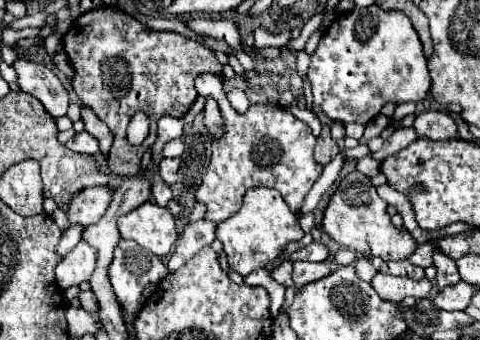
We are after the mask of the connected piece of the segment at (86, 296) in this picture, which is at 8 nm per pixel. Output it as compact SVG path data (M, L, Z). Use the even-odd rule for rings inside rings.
M92 290L80 292L78 298L80 298L80 302L82 302L82 308L84 308L84 310L90 310L90 314L94 314L94 310L98 310L98 302L96 302Z

